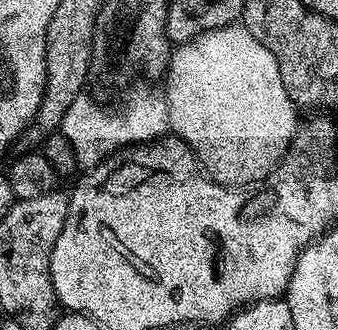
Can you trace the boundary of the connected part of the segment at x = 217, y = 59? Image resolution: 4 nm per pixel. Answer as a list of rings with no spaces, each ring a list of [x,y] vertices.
[[[241,23],[208,30],[187,44],[177,45],[170,53],[164,75],[164,95],[173,135],[190,147],[205,175],[215,184],[250,186],[246,184],[262,180],[277,169],[296,135],[299,113],[288,98],[288,90],[284,90],[284,82],[280,82],[276,58]]]

